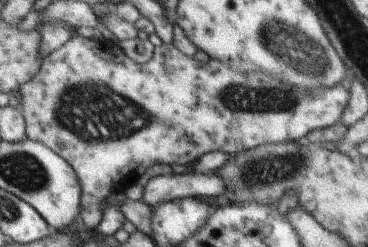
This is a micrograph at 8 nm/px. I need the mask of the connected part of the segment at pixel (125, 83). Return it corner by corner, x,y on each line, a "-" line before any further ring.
74,33
72,37
57,51
47,56
40,68
40,72
35,75
27,83
22,84
18,91
21,94
23,101
23,116
26,120
26,136
27,139
39,141
53,151
57,152
59,156
65,158
75,168
83,185
83,210
80,215
80,222
84,228
93,231
101,222
102,209
109,194
113,192
124,192
125,188
136,182
137,178
141,176
153,164
191,164
198,160
203,154
207,152
225,152
234,156
240,151
254,149
256,146
269,143
286,143
287,141
302,141
307,138
311,131
317,129
326,129
333,126
337,121
341,121
343,111
348,100
348,86
349,79
345,80
339,85
328,89
304,89
299,88
277,79
270,77
265,73
252,73
237,71
223,63
209,59
197,60
197,58
189,57
183,52
179,51
172,43
163,43
160,46
154,47
154,53
149,62
145,64
137,64
133,62
120,48
119,44
107,43
104,40
88,39

